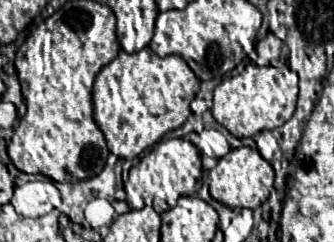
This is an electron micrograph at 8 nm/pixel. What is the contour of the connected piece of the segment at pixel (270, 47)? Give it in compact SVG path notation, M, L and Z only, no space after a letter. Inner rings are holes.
M269 33L266 37L259 40L255 45L258 59L256 64L259 66L280 66L285 64L281 57L280 47L283 46L283 41L276 37L273 33Z

